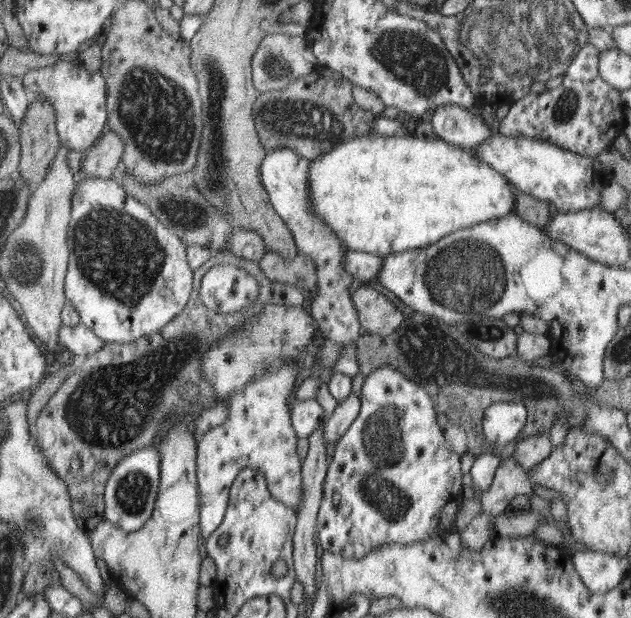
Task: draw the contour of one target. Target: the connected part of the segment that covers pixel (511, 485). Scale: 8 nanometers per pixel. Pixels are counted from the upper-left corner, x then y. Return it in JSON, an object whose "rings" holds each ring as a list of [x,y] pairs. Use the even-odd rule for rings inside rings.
{"rings":[[[515,457],[500,461],[499,468],[495,471],[494,479],[487,491],[479,493],[483,511],[491,515],[501,516],[512,503],[514,497],[521,494],[528,497],[535,495],[532,481],[528,478],[528,471],[517,464]]]}

